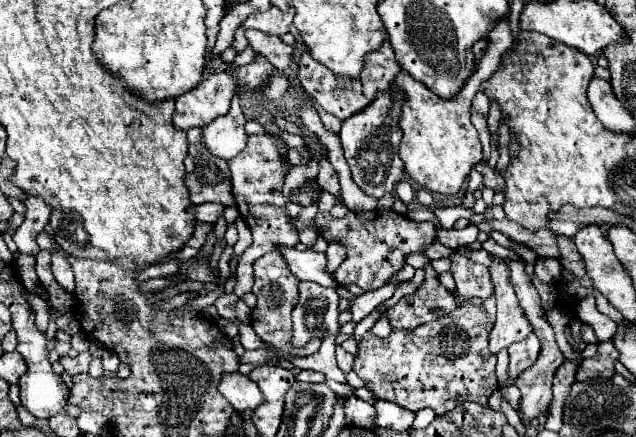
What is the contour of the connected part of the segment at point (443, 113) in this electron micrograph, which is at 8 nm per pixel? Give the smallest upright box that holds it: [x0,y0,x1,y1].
[397,17,513,195]

